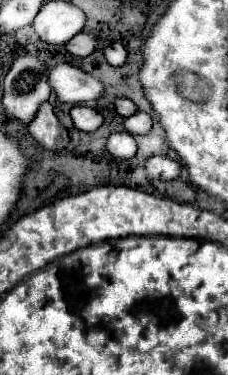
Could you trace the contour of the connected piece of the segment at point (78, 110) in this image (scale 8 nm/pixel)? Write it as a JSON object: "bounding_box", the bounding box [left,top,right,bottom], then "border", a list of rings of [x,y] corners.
{"bounding_box":[71,106,103,132],"border":[[[73,106],[71,118],[73,118],[75,128],[83,130],[83,132],[93,132],[103,124],[103,116],[89,106]]]}

